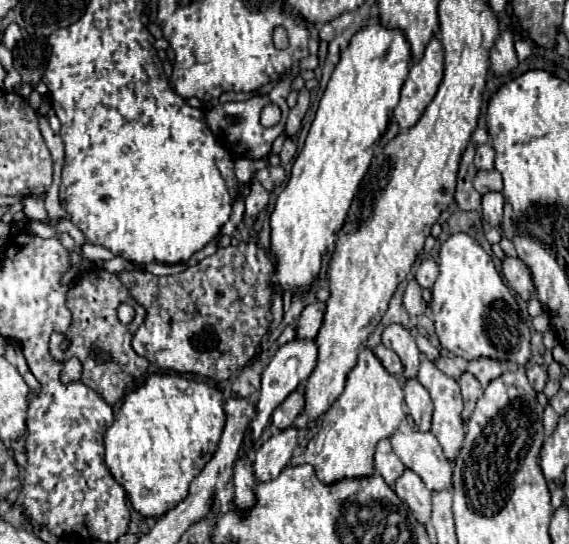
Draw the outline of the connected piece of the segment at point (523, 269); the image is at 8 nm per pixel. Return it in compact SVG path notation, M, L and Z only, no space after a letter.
M506 256L502 260L502 274L515 293L528 302L534 292L532 275L528 266L520 258Z

